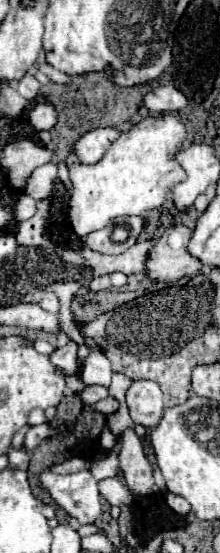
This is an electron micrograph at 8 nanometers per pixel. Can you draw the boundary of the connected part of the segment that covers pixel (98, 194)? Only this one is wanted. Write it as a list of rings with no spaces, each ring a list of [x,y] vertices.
[[[176,116],[144,118],[128,132],[122,132],[110,150],[96,164],[76,162],[70,166],[72,194],[68,202],[68,220],[82,238],[94,230],[102,230],[112,218],[142,216],[146,210],[162,206],[174,184],[186,178],[184,170],[174,162],[174,154],[186,138],[186,128]]]

